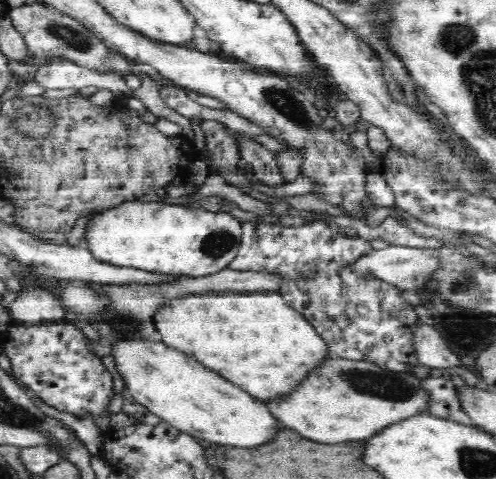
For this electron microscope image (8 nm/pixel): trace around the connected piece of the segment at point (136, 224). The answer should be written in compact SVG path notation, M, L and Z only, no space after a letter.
M133 200L93 216L87 236L87 248L96 260L159 275L201 277L230 269L230 264L241 251L241 240L244 238L243 224L230 214L191 210L176 206L170 200L160 203Z

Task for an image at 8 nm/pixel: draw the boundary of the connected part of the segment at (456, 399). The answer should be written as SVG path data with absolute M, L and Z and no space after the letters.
M443 376L425 379L425 387L433 392L436 403L433 404L432 415L440 416L446 420L458 421L462 424L470 424L473 420L462 408L459 389L451 380Z

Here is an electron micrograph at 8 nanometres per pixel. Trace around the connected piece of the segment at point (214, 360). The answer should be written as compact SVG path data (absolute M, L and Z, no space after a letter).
M278 291L238 292L238 294L216 294L216 296L196 296L186 300L169 302L155 315L155 328L166 346L182 354L196 358L206 368L216 370L220 376L232 380L234 384L246 388L252 396L260 400L288 398L316 368L328 362L329 344L318 333L309 320L296 312Z

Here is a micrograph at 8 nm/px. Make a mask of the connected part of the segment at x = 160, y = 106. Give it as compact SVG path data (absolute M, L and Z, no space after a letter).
M141 83L140 87L133 90L130 96L141 100L147 106L147 110L152 112L156 117L160 119L166 118L181 125L183 128L181 137L192 142L194 140L194 133L190 119L166 107L166 103L162 100L160 91L161 89L158 89L157 83Z

